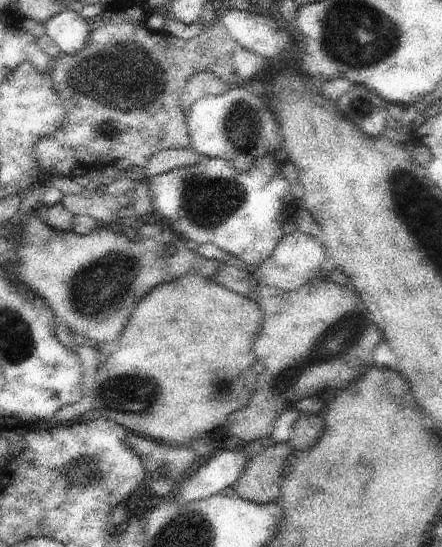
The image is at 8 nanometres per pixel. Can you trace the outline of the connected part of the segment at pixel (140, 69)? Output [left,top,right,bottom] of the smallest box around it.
[37,18,279,177]

